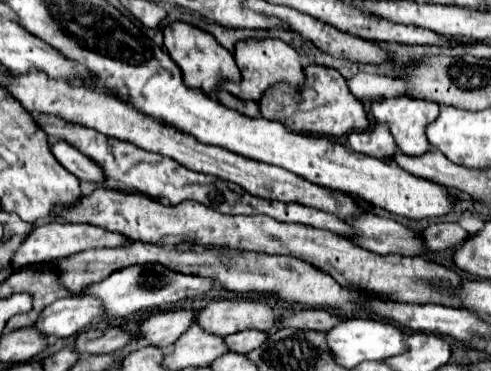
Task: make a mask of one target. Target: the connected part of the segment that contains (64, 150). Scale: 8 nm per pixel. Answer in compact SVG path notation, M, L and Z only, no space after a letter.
M52 142L52 152L56 156L56 160L68 170L72 172L78 180L86 180L86 182L104 182L106 174L104 170L88 156L84 156L78 148L74 148L68 142Z

